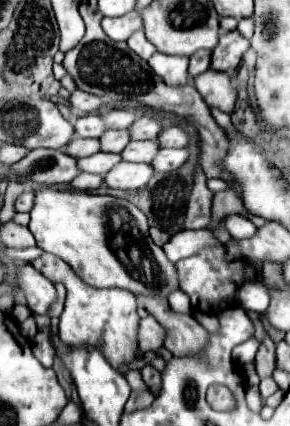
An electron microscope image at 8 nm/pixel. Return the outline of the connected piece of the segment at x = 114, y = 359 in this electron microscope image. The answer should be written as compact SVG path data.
M43 254L37 260L31 262L41 274L45 274L51 282L61 280L67 288L67 300L65 310L61 314L59 322L59 338L63 344L75 348L75 346L95 346L101 350L107 358L107 362L121 374L127 372L127 364L137 358L139 344L137 344L137 302L135 296L121 288L93 288L85 284L67 262L53 254Z

